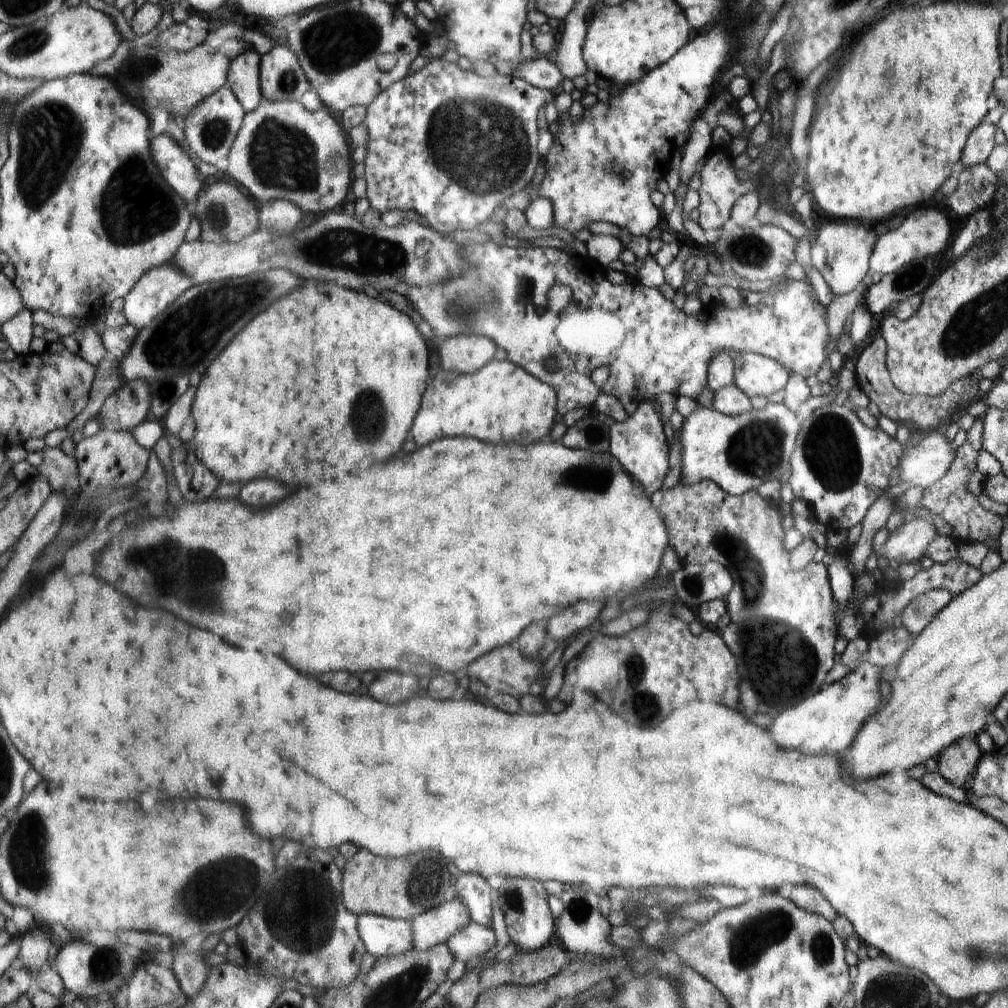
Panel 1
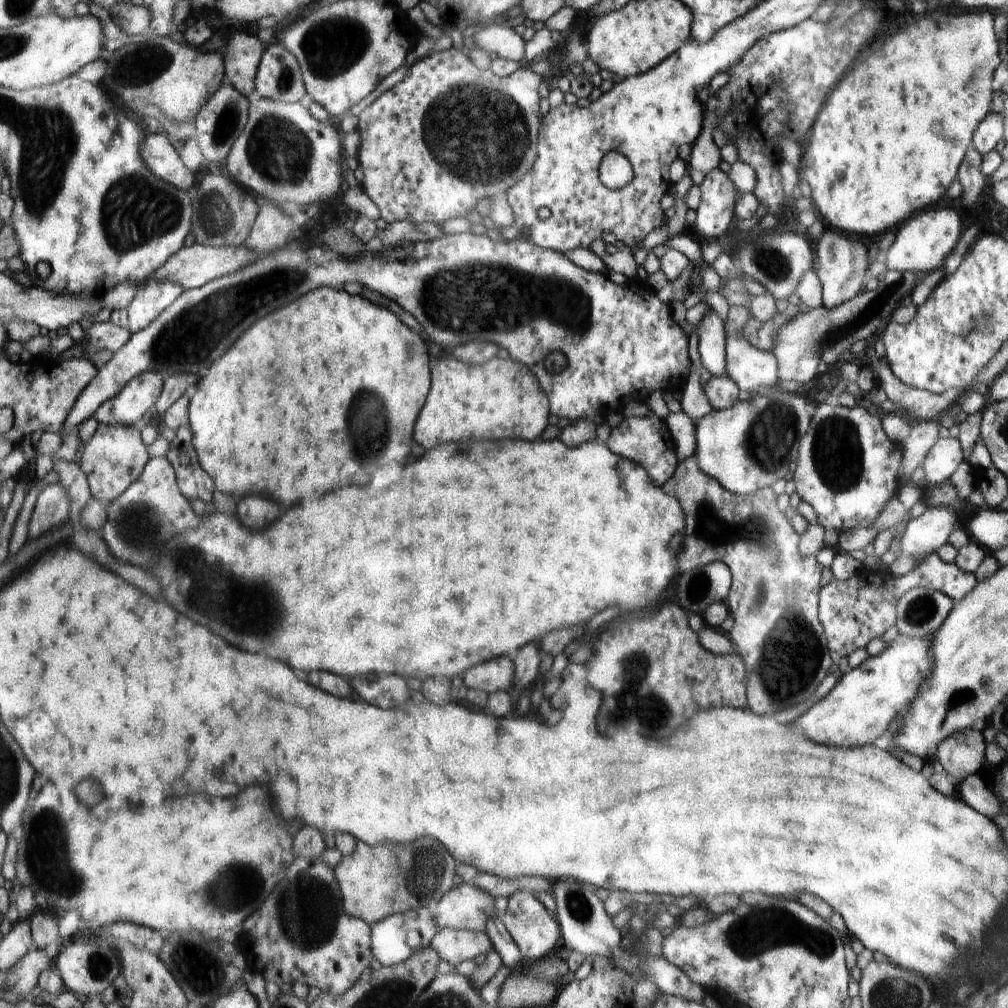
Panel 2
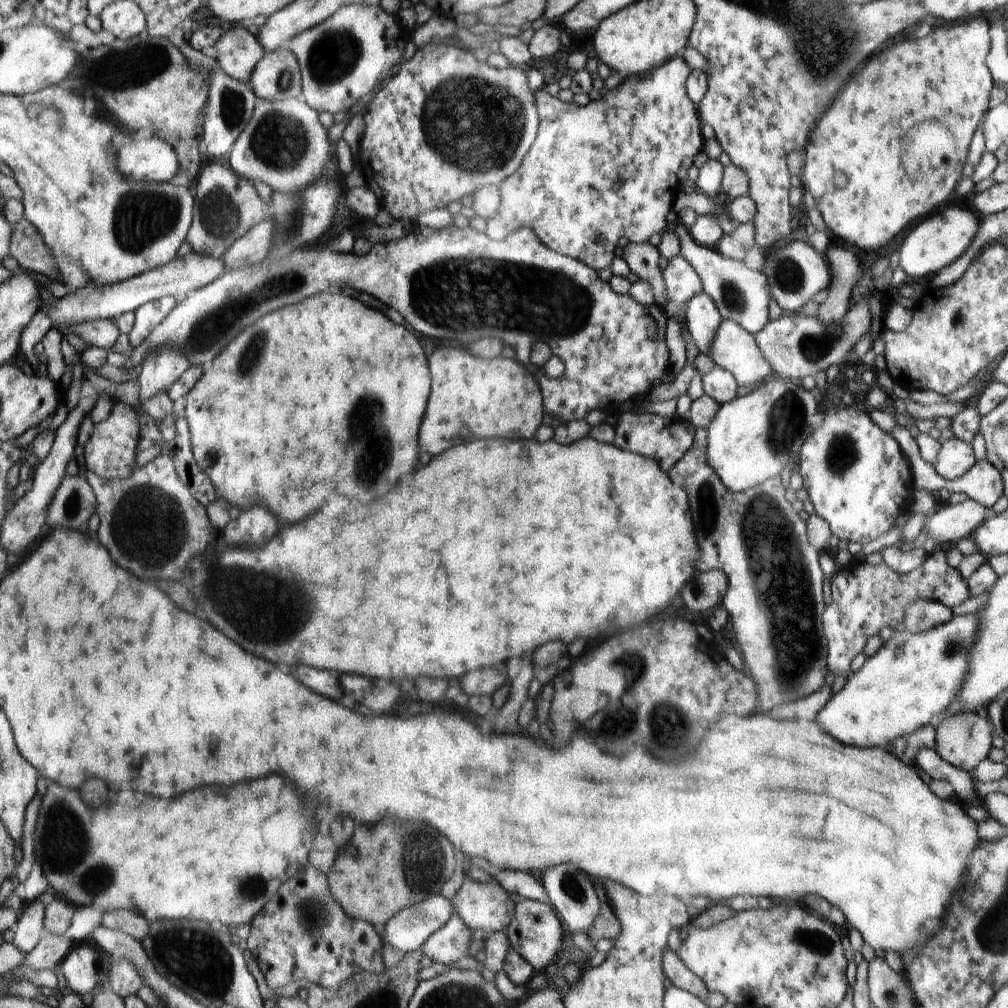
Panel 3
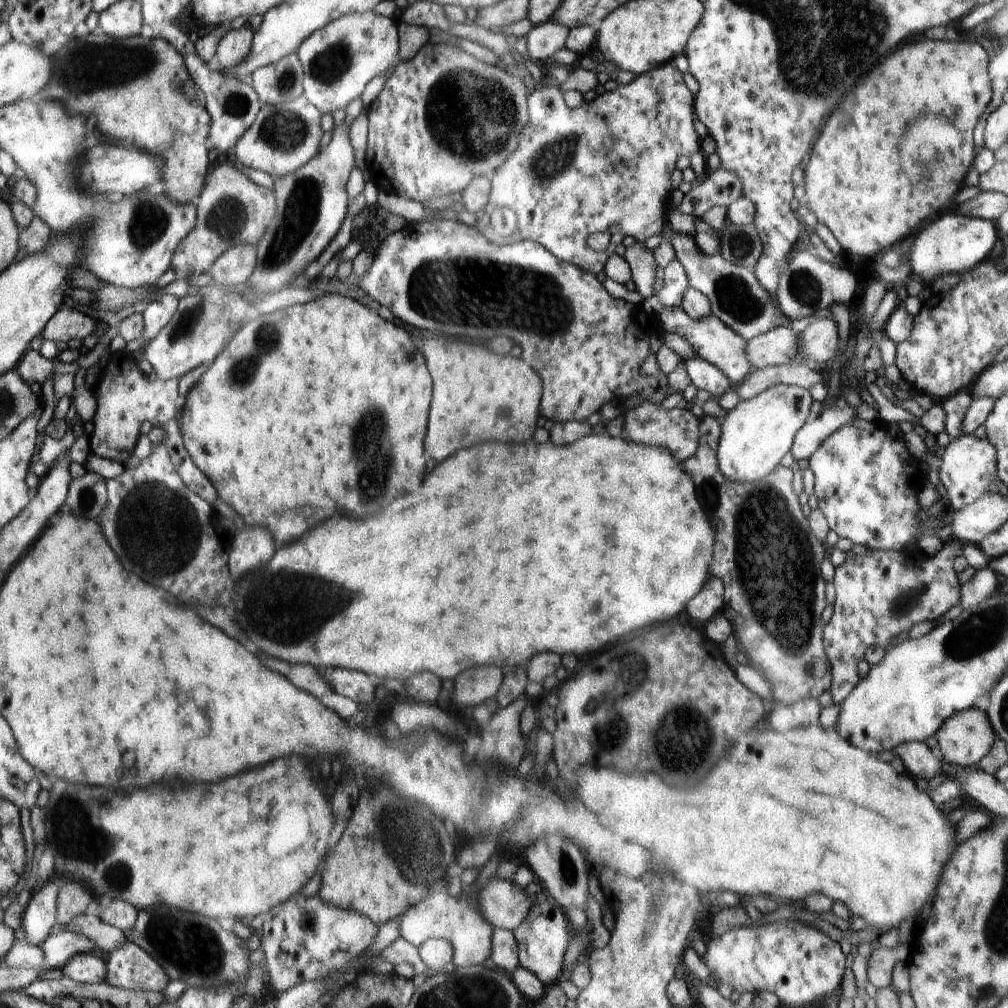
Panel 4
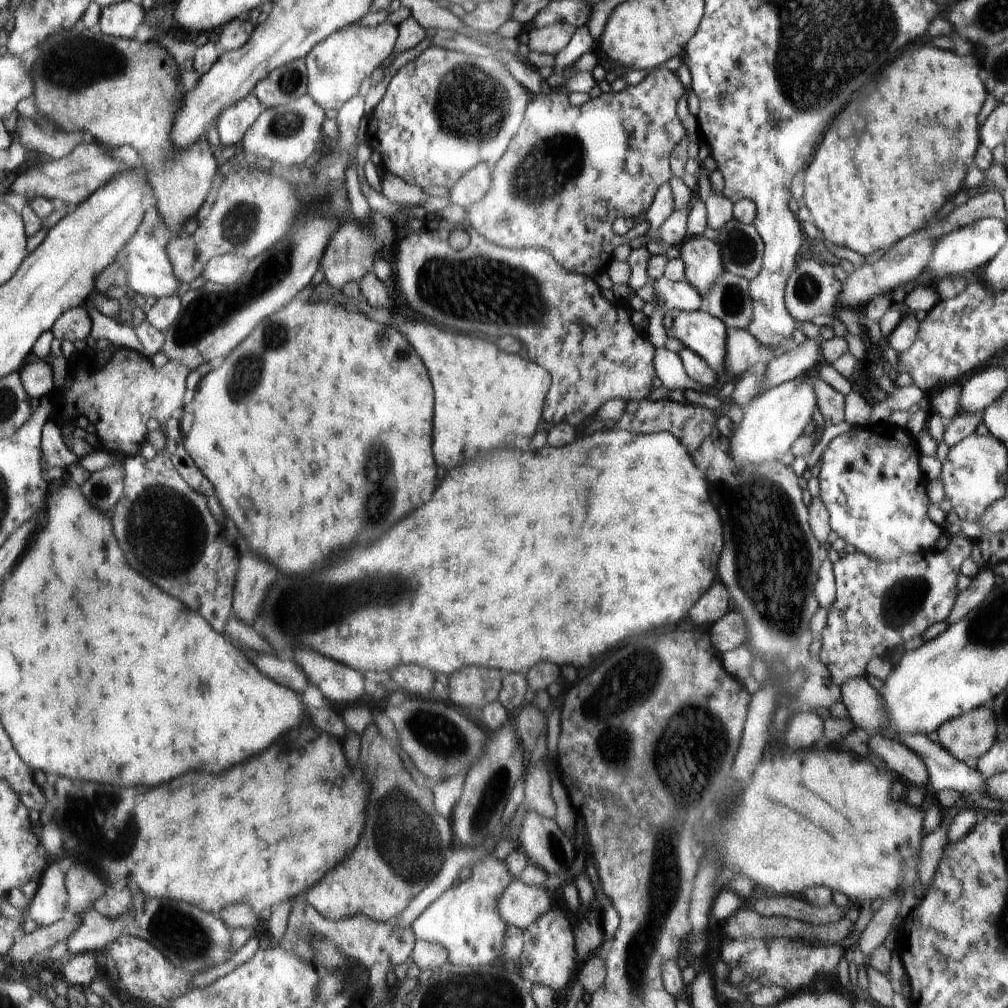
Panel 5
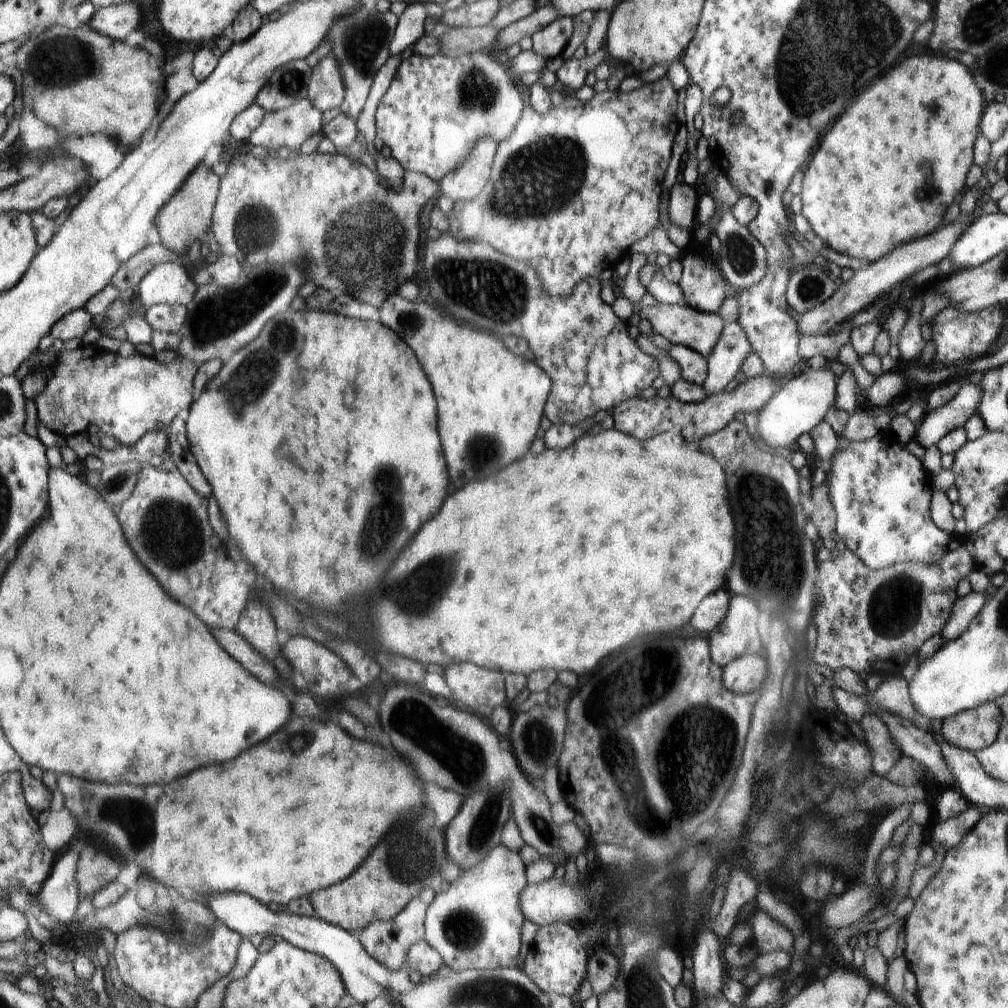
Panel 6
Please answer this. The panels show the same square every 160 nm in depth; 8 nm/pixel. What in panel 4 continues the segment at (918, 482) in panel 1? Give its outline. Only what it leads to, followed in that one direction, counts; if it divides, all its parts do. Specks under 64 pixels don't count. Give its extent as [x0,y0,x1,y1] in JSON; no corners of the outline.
[939,435,1001,511]

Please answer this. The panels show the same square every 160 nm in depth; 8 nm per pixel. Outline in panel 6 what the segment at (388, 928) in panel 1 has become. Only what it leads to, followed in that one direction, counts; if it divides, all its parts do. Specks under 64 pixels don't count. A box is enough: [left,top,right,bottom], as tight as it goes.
[426,843,527,972]

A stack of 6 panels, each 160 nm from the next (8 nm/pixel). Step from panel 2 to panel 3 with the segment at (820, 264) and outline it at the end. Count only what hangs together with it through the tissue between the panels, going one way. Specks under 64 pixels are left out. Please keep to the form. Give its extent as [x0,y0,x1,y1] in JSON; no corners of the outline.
[816,244,859,325]

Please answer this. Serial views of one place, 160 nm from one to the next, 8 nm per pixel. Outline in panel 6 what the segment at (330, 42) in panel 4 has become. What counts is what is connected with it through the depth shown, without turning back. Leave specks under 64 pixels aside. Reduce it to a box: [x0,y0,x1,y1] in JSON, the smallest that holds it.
[307,53,346,112]

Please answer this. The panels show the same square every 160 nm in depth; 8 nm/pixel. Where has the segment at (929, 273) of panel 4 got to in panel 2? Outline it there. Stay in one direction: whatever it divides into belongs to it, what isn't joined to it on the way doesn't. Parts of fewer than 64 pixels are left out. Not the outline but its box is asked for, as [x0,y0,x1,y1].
[882,208,964,272]

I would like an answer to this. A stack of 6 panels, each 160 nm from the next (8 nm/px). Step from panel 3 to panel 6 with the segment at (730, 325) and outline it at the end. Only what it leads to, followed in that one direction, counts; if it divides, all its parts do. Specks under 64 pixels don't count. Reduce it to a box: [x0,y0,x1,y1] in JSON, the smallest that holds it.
[639,303,724,356]

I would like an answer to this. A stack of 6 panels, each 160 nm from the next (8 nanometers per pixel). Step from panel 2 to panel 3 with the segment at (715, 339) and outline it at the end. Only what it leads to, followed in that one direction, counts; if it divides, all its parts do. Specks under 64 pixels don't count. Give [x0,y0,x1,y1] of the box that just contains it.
[684,290,722,354]

